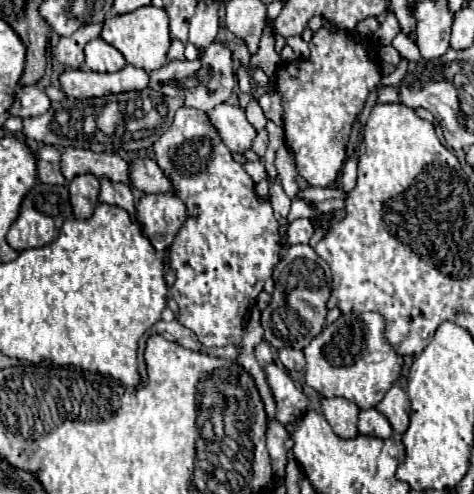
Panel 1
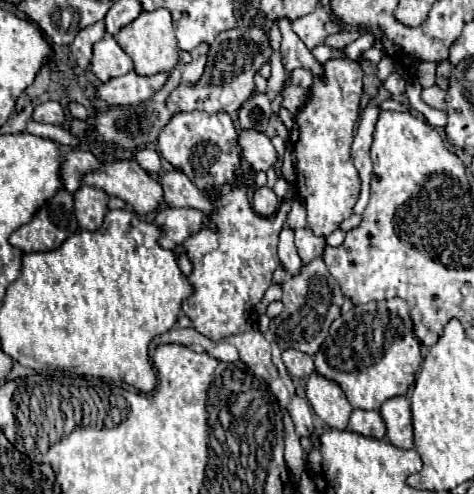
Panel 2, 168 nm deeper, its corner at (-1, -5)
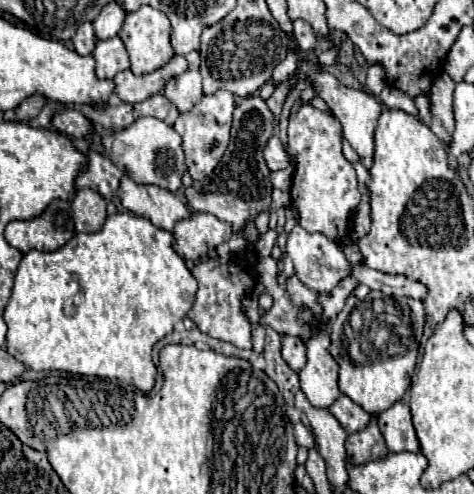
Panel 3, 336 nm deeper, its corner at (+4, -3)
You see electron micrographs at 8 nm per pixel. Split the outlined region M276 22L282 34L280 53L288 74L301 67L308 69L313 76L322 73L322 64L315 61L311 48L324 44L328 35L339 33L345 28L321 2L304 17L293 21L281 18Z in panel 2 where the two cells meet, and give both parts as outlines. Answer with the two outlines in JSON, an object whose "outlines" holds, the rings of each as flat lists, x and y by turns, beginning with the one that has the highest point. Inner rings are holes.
{"outlines":[[[319,2,312,13,291,21,291,28,311,50,316,45,324,44,328,35,343,31,345,26]],[[281,18,276,20,281,30,282,40,280,53,282,62,286,71,291,73,296,68,308,69,313,76,322,73,322,64,317,63,305,43,297,37,297,34,291,28,291,20]]]}

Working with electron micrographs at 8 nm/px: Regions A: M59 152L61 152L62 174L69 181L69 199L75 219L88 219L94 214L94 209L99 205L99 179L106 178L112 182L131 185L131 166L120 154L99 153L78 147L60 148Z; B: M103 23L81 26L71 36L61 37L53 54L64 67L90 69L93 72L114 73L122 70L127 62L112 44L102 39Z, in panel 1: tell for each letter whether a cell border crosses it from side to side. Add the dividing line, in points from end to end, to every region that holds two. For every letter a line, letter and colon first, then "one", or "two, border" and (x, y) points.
A: two, border (99, 178), (91, 173), (82, 173), (69, 181)
B: two, border (100, 37), (94, 37), (83, 48), (84, 67)

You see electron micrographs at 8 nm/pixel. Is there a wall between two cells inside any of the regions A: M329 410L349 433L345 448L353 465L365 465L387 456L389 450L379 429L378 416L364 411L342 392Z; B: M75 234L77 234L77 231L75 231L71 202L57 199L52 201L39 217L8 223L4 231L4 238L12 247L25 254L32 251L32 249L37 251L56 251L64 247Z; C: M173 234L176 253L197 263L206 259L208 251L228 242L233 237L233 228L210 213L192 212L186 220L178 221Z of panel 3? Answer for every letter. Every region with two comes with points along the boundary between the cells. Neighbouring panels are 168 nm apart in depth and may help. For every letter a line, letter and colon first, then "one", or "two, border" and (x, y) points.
A: two, border (371, 414), (366, 426), (349, 434)
B: one
C: one

